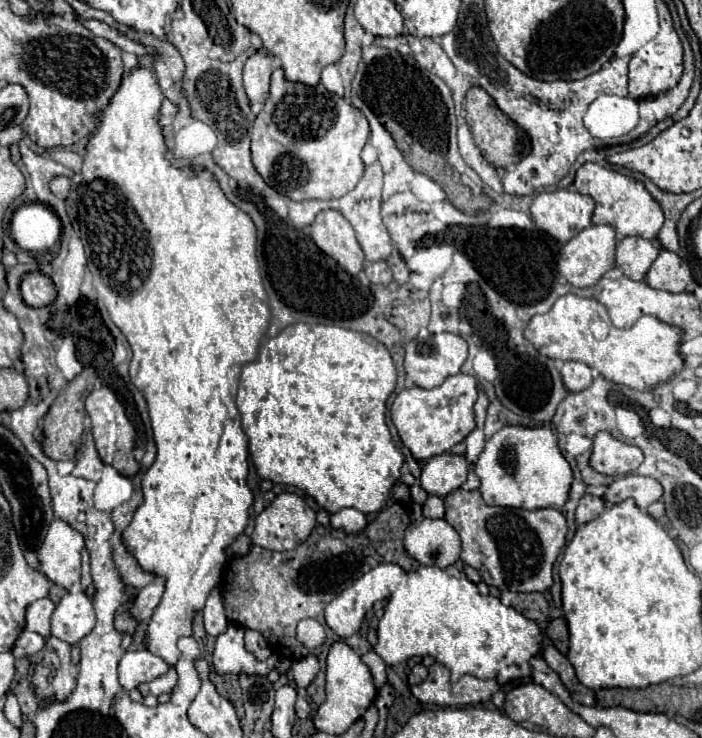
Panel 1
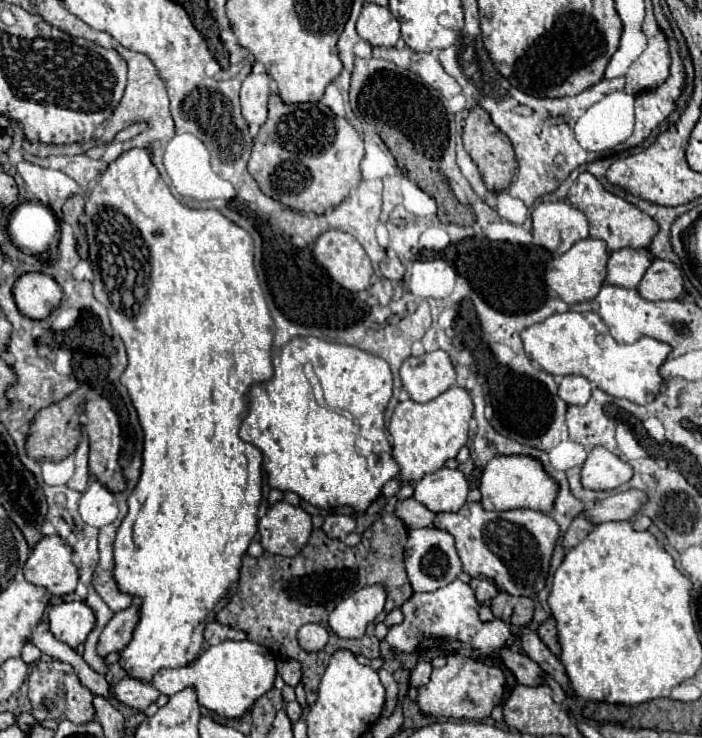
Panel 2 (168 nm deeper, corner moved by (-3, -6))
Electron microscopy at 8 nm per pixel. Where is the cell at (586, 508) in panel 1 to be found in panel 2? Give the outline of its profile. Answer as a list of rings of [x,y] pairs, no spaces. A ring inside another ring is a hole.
[[[576,516],[574,522],[570,524],[568,532],[566,532],[564,538],[562,538],[562,546],[564,546],[564,548],[574,548],[574,546],[578,546],[578,544],[590,534],[592,528],[594,528],[594,524],[590,524],[590,522],[588,522],[586,518],[582,518],[582,516]]]

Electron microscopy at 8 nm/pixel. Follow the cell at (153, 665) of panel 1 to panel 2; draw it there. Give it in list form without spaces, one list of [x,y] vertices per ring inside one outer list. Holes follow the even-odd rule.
[[[220,642],[216,646],[206,648],[190,666],[184,668],[164,668],[154,676],[154,686],[172,696],[184,688],[194,688],[198,704],[208,712],[218,714],[226,720],[242,720],[244,714],[252,708],[252,704],[266,692],[272,690],[276,678],[276,660],[274,654],[256,642]]]

